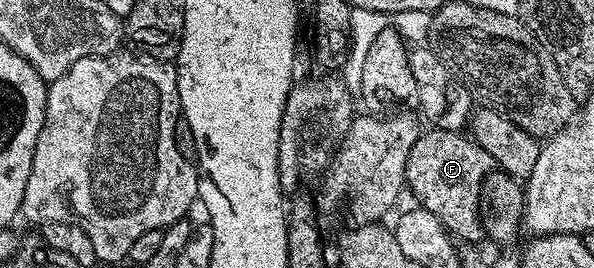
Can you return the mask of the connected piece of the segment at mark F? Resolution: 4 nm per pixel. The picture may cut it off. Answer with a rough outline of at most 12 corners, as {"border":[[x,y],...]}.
{"border":[[420,132],[405,185],[460,242],[484,240],[490,155]]}

